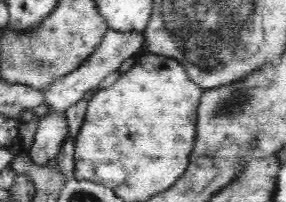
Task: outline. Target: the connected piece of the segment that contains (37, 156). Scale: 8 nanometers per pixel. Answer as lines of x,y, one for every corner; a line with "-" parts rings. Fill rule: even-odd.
65,111
39,114
33,144
30,151
25,153
28,153
34,163
44,166
50,159
54,159
58,149
62,149
68,133

